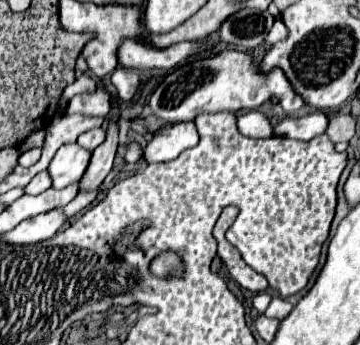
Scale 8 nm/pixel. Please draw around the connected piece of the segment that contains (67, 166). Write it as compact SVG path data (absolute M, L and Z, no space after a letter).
M68 143L68 145L62 145L56 153L56 157L52 159L48 171L50 171L50 177L52 177L52 187L54 189L62 189L64 185L70 185L74 181L78 181L88 163L90 163L90 157L92 153L78 147L76 143Z

